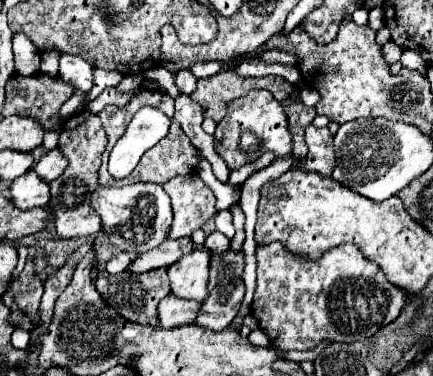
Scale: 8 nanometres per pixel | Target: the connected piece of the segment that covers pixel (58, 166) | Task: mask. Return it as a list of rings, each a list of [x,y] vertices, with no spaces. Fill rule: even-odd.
[[[53,149],[41,157],[41,161],[35,165],[35,173],[45,181],[53,181],[63,173],[65,167],[67,167],[67,159],[61,155],[59,149]]]

